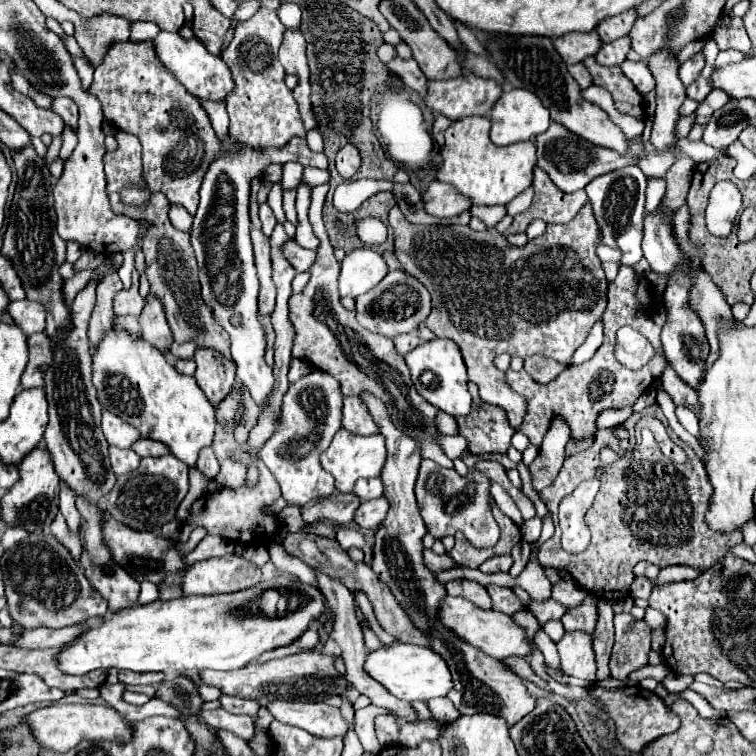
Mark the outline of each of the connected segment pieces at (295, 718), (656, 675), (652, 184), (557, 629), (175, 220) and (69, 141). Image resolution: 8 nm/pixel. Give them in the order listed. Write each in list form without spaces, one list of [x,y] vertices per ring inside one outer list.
[[[268,702],[266,708],[272,716],[290,726],[298,726],[314,736],[332,738],[348,734],[348,722],[342,718],[340,710],[326,702]]]
[[[666,663],[659,665],[646,665],[643,668],[632,672],[629,678],[635,682],[640,682],[645,678],[653,678],[657,682],[661,682],[670,672],[670,668]]]
[[[648,178],[648,188],[646,188],[646,212],[656,210],[660,204],[662,196],[666,190],[666,180],[664,178]]]
[[[548,620],[548,622],[542,626],[542,630],[544,630],[554,642],[558,642],[558,640],[562,638],[562,634],[564,634],[564,626],[562,626],[560,620]]]
[[[170,206],[170,222],[172,222],[178,230],[190,232],[192,216],[190,216],[190,212],[186,212],[186,208],[182,208],[182,206]]]
[[[66,128],[64,132],[62,132],[62,150],[60,150],[60,158],[62,160],[66,160],[70,154],[72,154],[72,148],[76,146],[76,142],[78,142],[78,136],[76,136],[76,132],[74,132],[74,128]]]

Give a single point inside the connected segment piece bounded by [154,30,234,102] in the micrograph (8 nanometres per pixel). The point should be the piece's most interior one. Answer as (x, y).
(205, 76)

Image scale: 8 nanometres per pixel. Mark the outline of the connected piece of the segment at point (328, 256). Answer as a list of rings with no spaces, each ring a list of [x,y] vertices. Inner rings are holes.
[[[328,186],[312,188],[312,204],[308,210],[308,218],[314,228],[314,234],[320,240],[320,246],[318,246],[316,262],[308,270],[310,282],[306,284],[304,294],[296,294],[290,298],[290,320],[296,328],[292,356],[302,358],[312,366],[316,366],[318,370],[334,376],[340,382],[344,396],[362,394],[362,392],[370,392],[378,396],[378,400],[386,404],[390,412],[390,420],[394,420],[394,426],[400,432],[406,432],[406,436],[418,440],[418,444],[422,444],[422,458],[434,460],[444,468],[452,468],[452,460],[444,454],[442,446],[438,444],[440,432],[434,424],[434,416],[438,414],[438,410],[432,404],[426,404],[422,396],[418,396],[410,380],[410,370],[404,356],[398,354],[390,338],[378,336],[376,332],[362,328],[356,320],[356,312],[346,310],[340,304],[340,294],[338,294],[340,264],[334,258],[334,248],[330,244],[330,238],[322,222],[322,206],[324,206],[326,192]]]

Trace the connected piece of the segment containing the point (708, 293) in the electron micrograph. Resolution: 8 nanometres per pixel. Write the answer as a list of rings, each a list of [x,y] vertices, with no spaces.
[[[700,268],[696,270],[696,274],[692,274],[690,308],[694,308],[694,312],[698,312],[698,316],[702,318],[702,324],[706,328],[706,338],[710,342],[710,350],[716,354],[718,352],[718,338],[716,338],[718,324],[720,320],[730,320],[732,312],[720,288],[710,278],[710,274]]]

